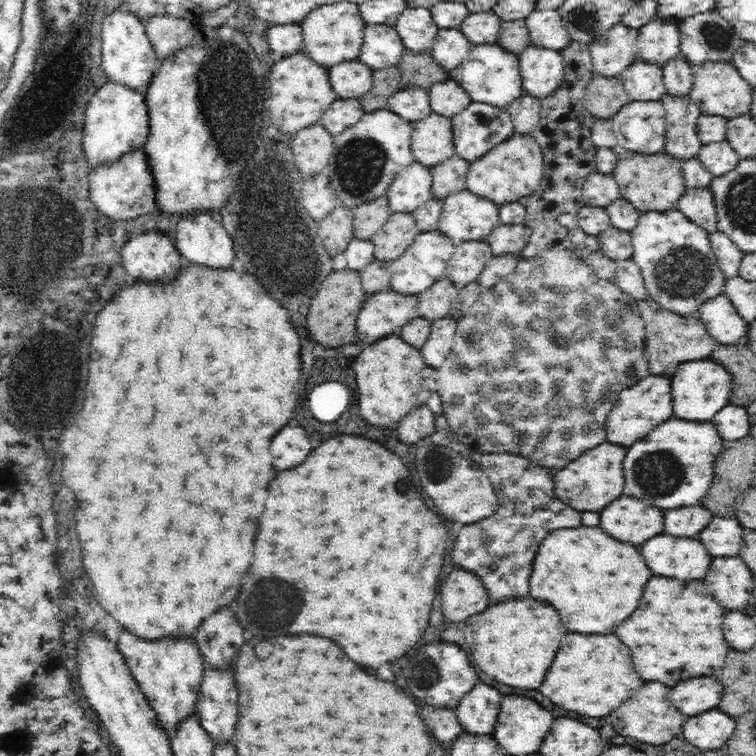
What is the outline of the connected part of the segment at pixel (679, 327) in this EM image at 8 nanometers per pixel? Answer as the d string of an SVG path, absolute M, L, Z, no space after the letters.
M652 299L637 301L637 307L644 319L644 351L648 356L649 372L652 374L668 374L672 376L682 362L708 358L714 348L715 338L708 334L706 325L698 316L676 314L672 310L662 308Z

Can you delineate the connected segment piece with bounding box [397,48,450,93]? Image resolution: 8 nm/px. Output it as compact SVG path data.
M405 48L397 66L403 87L421 87L428 93L434 83L450 78L450 73L434 62L431 51L415 53Z

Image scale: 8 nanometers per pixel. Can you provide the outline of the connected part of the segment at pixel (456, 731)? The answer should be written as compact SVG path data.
M432 705L422 708L422 718L428 730L440 742L455 742L459 734L464 732L460 721L457 719L457 709L436 707Z

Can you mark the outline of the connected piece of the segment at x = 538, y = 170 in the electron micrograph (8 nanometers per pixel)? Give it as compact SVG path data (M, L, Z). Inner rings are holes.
M514 133L508 140L490 149L482 158L469 163L466 188L497 205L521 200L541 186L544 159L540 145L530 133Z

